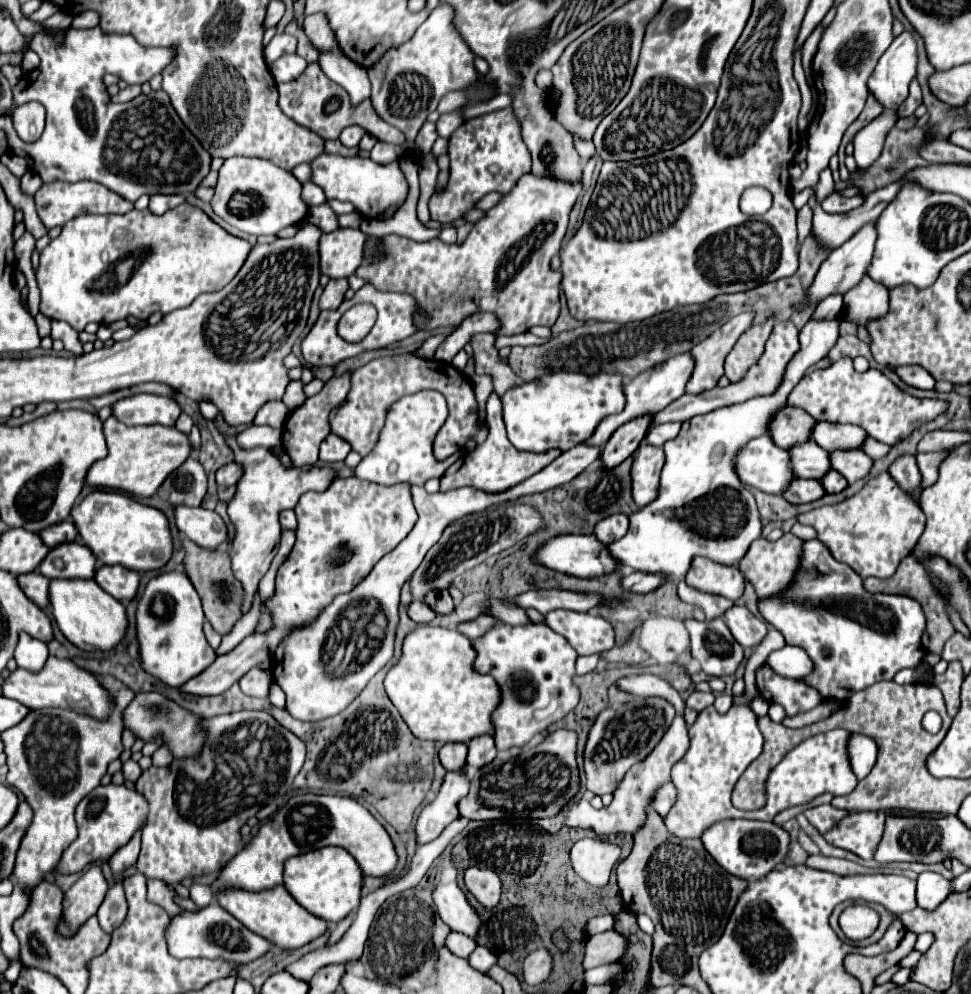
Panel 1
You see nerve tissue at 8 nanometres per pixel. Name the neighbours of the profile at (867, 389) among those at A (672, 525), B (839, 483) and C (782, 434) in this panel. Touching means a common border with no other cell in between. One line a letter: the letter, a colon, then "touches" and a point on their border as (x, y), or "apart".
A: touches (792, 389)
B: apart
C: touches (803, 409)

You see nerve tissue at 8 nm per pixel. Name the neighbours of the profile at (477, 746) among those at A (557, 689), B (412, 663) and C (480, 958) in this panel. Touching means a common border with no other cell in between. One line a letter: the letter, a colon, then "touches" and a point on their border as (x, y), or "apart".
A: touches (494, 743)
B: touches (478, 735)
C: apart

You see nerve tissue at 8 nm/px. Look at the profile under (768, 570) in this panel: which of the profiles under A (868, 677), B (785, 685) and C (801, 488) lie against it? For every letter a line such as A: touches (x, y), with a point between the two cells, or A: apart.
A: touches (791, 579)
B: apart
C: apart

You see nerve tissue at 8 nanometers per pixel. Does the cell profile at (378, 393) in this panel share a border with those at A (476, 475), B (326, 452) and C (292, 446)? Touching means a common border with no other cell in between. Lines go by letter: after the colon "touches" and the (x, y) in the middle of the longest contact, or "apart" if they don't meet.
A: touches (485, 434)
B: touches (343, 439)
C: touches (340, 404)

